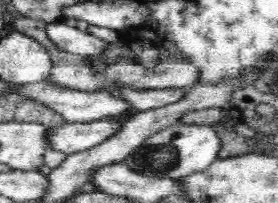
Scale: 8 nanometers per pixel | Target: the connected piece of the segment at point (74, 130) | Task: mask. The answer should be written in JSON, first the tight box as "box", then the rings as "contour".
{"box":[47,117,129,155],"contour":[[[129,117],[125,120],[105,118],[93,122],[64,122],[47,132],[48,144],[51,149],[66,155],[85,151],[106,142],[109,136],[121,130]]]}

